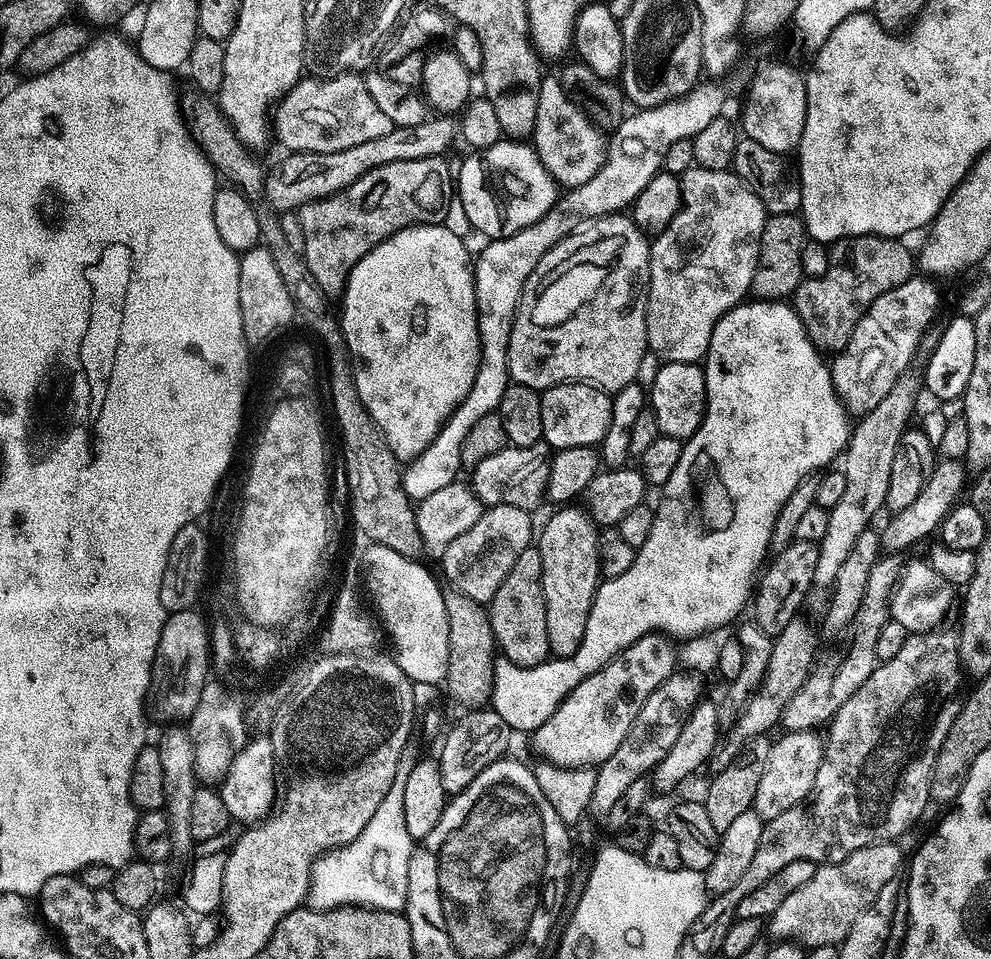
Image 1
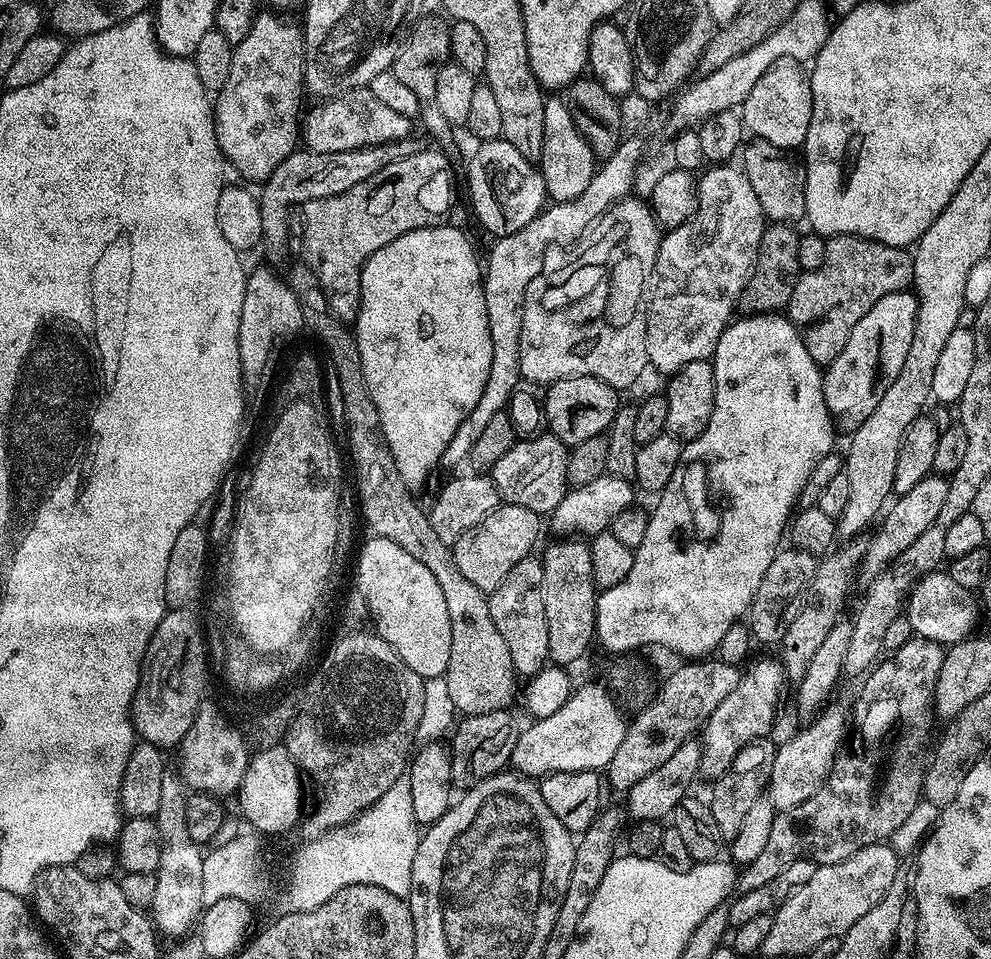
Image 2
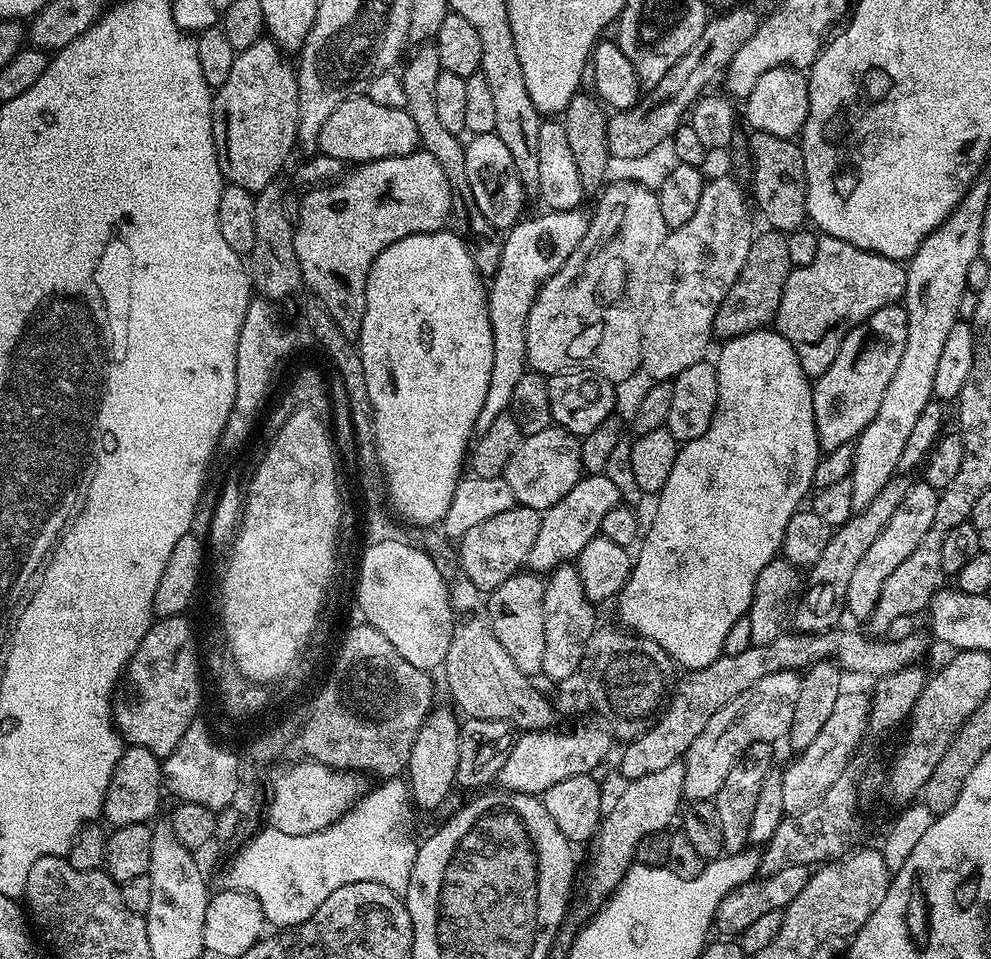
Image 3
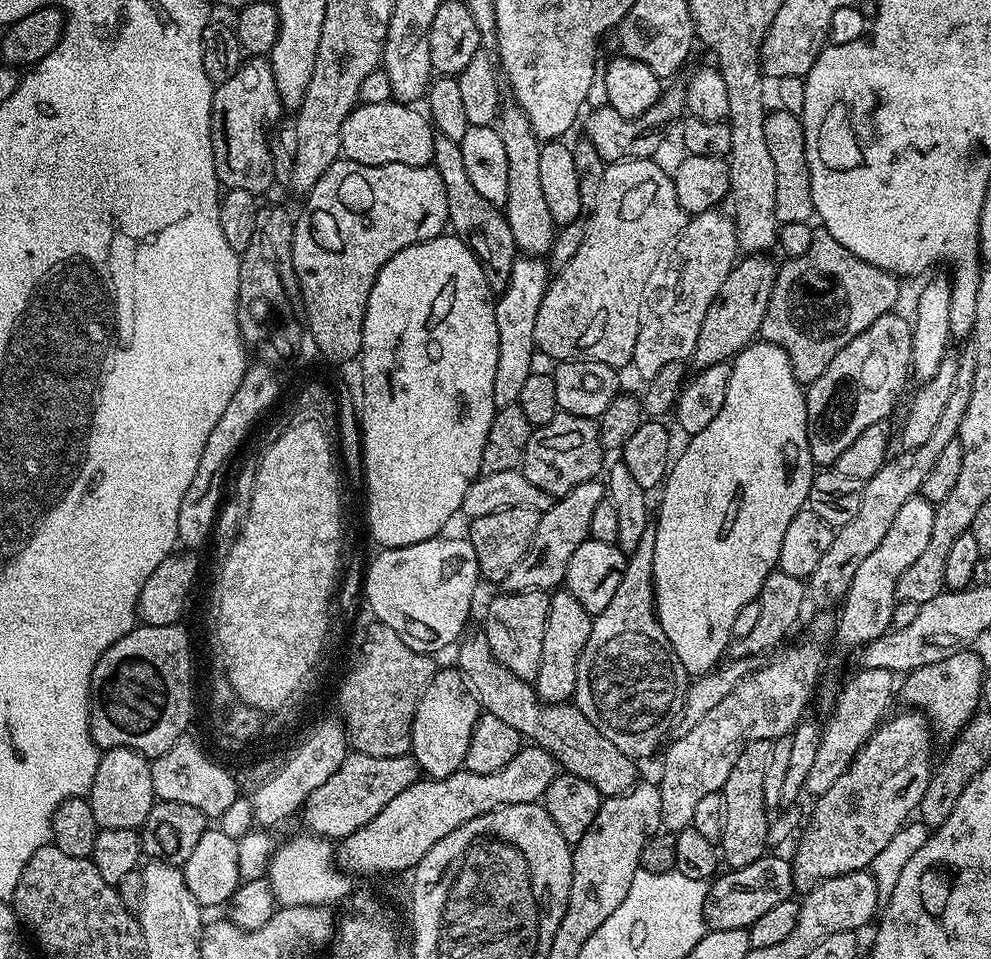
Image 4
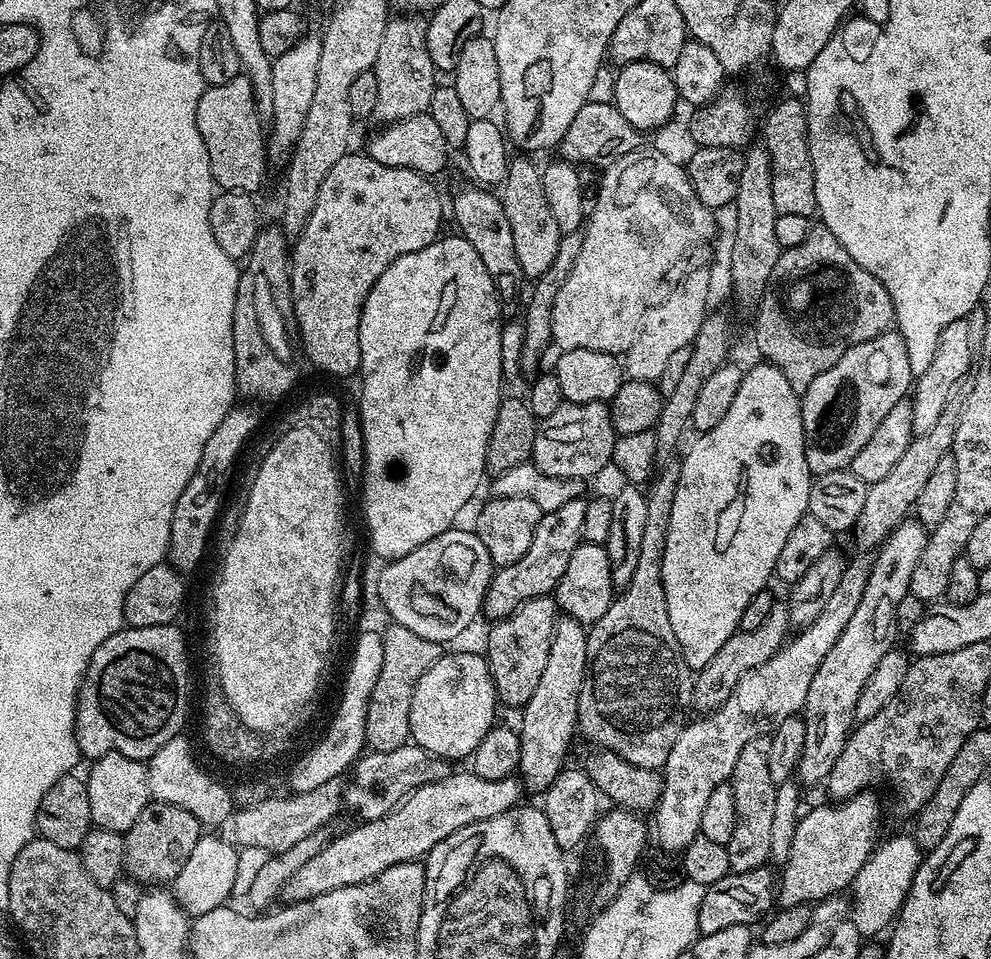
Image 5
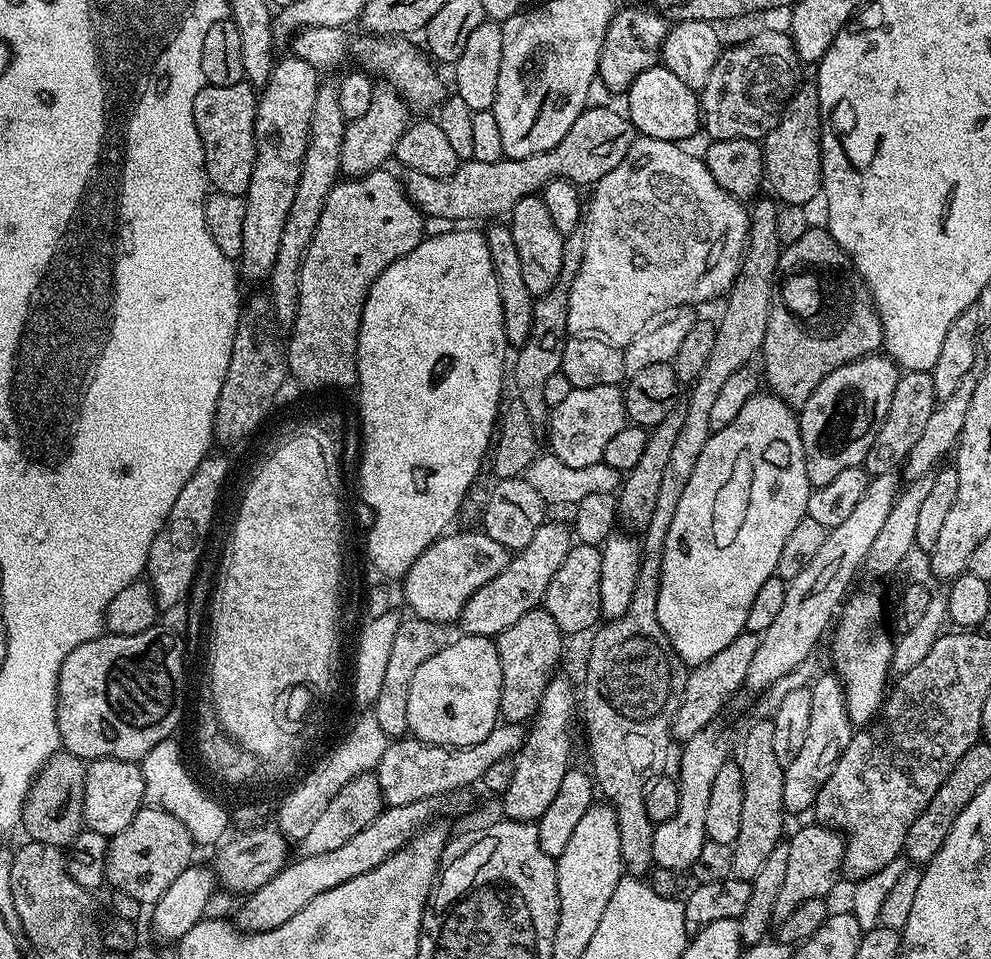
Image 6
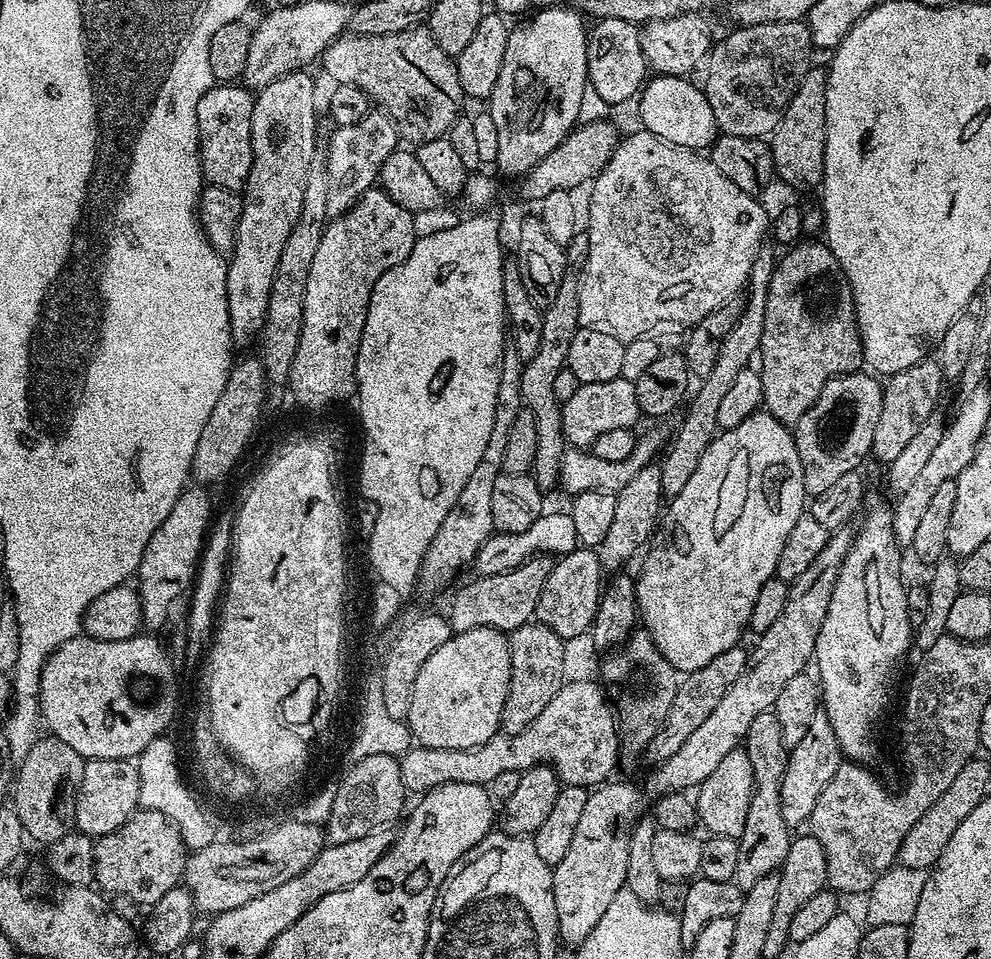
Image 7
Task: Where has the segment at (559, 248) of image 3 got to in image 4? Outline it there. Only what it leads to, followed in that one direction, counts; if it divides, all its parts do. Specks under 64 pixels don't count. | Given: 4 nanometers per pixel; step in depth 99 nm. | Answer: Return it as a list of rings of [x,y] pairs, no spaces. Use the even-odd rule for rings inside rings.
[[[521,255],[514,262],[510,282],[496,300],[496,321],[498,322],[498,370],[494,378],[497,401],[512,402],[519,397],[522,382],[533,372],[532,355],[538,349],[534,338],[536,315],[542,306],[544,292],[550,283],[550,268],[543,259]]]

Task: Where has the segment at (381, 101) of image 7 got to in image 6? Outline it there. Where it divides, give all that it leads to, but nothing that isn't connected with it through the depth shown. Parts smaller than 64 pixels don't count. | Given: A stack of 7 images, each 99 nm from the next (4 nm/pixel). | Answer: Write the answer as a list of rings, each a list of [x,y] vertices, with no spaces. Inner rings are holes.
[[[322,26],[321,28],[305,28],[295,37],[296,52],[295,59],[304,60],[310,67],[317,70],[323,68],[336,68],[339,64],[344,64],[348,60],[348,55],[351,54],[357,60],[359,67],[364,72],[371,74],[373,77],[379,78],[383,83],[389,84],[396,89],[400,99],[404,101],[409,109],[417,108],[420,114],[428,114],[431,110],[439,109],[440,105],[446,99],[446,91],[444,92],[444,84],[440,81],[440,76],[436,73],[437,65],[423,51],[419,52],[414,45],[411,44],[411,39],[408,38],[381,38],[376,34],[361,35],[361,40],[356,40],[352,44],[352,40],[347,36],[347,31],[344,28],[331,28],[330,26]]]

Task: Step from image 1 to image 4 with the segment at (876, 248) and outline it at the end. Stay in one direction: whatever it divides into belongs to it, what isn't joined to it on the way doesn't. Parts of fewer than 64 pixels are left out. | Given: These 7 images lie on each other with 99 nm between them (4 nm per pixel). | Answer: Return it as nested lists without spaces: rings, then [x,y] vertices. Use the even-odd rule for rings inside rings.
[[[823,230],[817,231],[813,235],[812,245],[810,246],[810,250],[806,250],[806,254],[785,259],[783,262],[785,264],[781,263],[776,273],[774,290],[770,294],[770,306],[766,308],[766,318],[762,318],[760,336],[769,344],[777,344],[788,355],[790,366],[794,370],[794,378],[801,386],[807,386],[818,378],[822,378],[826,366],[830,366],[830,362],[834,362],[834,354],[838,354],[838,350],[842,350],[842,346],[846,346],[851,340],[858,338],[858,334],[862,334],[867,328],[874,326],[874,322],[878,322],[878,318],[882,318],[897,307],[895,304],[896,299],[900,296],[901,281],[893,276],[892,273],[882,270],[878,266],[874,266],[854,254],[850,254],[850,250],[846,250],[846,246],[842,246],[842,242],[838,242],[838,238],[834,238],[829,232]]]

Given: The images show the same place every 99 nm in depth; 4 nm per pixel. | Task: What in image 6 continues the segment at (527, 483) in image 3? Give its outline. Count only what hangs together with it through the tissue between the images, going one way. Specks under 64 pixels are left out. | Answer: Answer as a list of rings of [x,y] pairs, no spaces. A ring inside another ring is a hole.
[[[614,384],[572,387],[564,401],[558,402],[558,406],[550,412],[551,455],[575,468],[599,464],[604,459],[606,442],[610,442],[610,438],[614,438],[614,434],[618,434],[618,430],[625,428],[628,423],[623,387]]]

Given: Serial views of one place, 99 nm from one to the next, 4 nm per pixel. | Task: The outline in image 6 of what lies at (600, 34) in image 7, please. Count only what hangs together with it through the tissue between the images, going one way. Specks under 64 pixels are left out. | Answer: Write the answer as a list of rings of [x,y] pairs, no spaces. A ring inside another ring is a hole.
[[[621,7],[606,30],[596,74],[599,83],[604,83],[612,92],[627,93],[634,78],[638,78],[638,74],[657,63],[660,43],[666,38],[670,24],[659,11],[651,11],[647,12],[644,8]]]

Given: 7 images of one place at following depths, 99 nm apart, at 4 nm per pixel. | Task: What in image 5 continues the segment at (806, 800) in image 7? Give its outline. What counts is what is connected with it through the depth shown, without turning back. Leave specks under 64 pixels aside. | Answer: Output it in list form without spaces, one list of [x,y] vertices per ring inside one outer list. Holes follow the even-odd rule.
[[[909,518],[892,531],[875,553],[870,578],[866,578],[866,590],[862,590],[862,602],[846,622],[846,630],[838,634],[838,642],[830,646],[822,666],[810,681],[810,691],[806,693],[806,702],[802,719],[806,726],[806,742],[800,755],[798,780],[801,785],[823,785],[828,779],[838,754],[842,754],[848,733],[854,727],[854,713],[858,706],[858,694],[866,686],[866,678],[874,674],[874,666],[882,662],[888,652],[893,651],[892,644],[898,637],[896,627],[896,604],[910,595],[910,574],[918,566],[922,550],[926,550],[930,532],[921,520]]]

